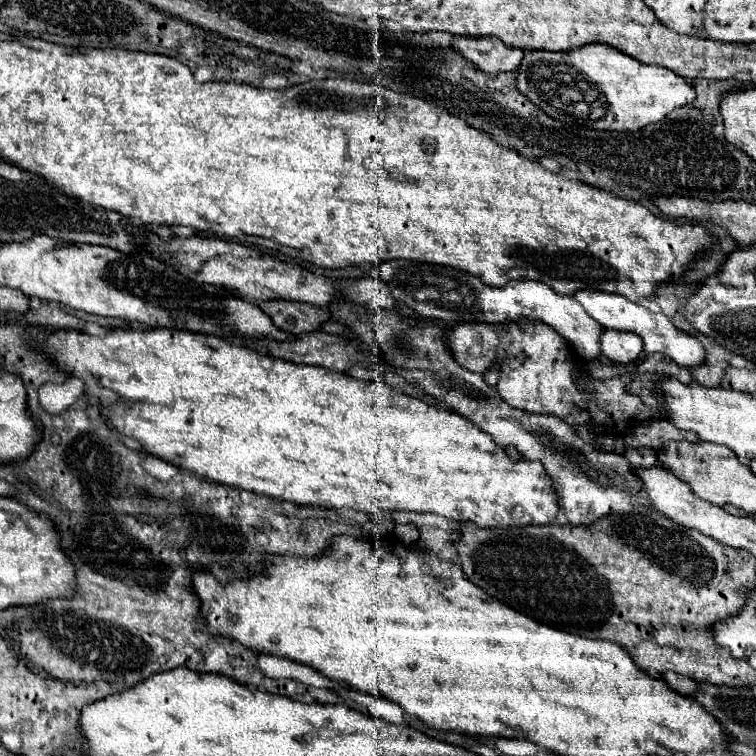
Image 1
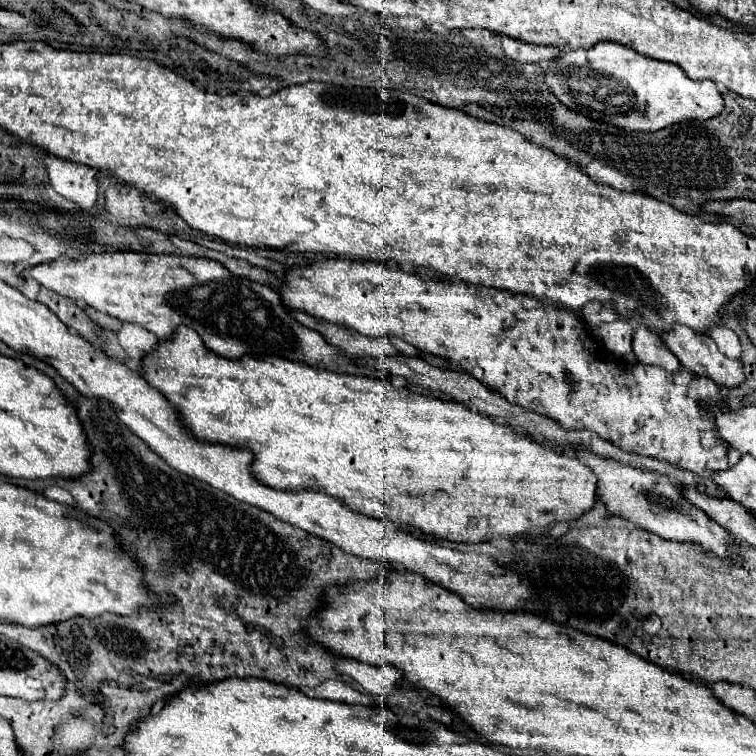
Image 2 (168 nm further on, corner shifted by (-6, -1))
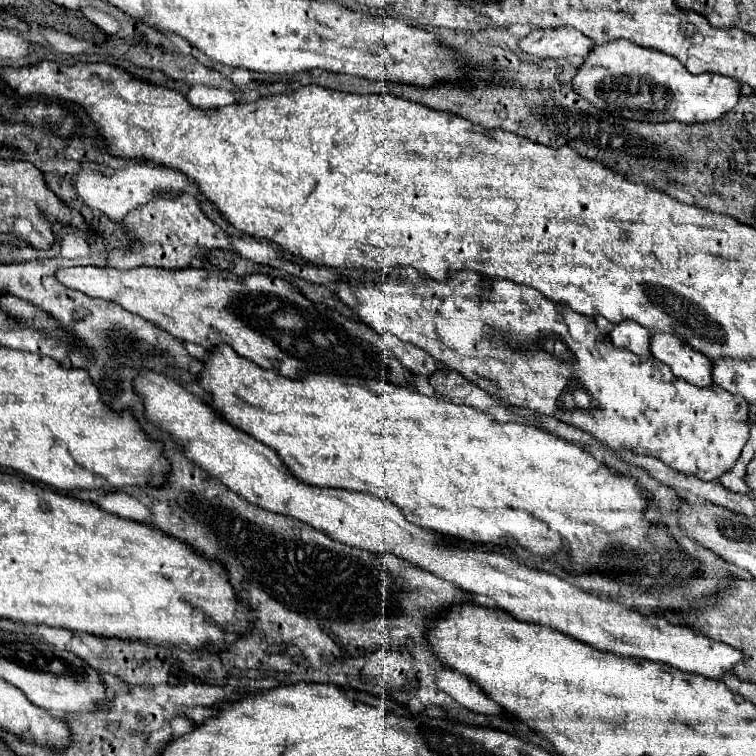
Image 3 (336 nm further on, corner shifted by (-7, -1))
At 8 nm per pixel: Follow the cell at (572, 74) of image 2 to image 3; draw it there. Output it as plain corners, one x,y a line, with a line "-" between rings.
618,40
594,46
578,68
572,90
598,110
638,122
714,122
730,112
740,94
740,84
720,74
690,74
682,62
668,54
658,54
632,42

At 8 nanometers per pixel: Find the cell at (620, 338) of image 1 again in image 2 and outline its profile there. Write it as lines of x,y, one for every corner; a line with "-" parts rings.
635,324
633,350
641,364
661,366
663,370
669,370
669,372
681,370
681,362
677,360
677,356
671,354
671,350
665,346
663,338
657,332
645,328
643,324

